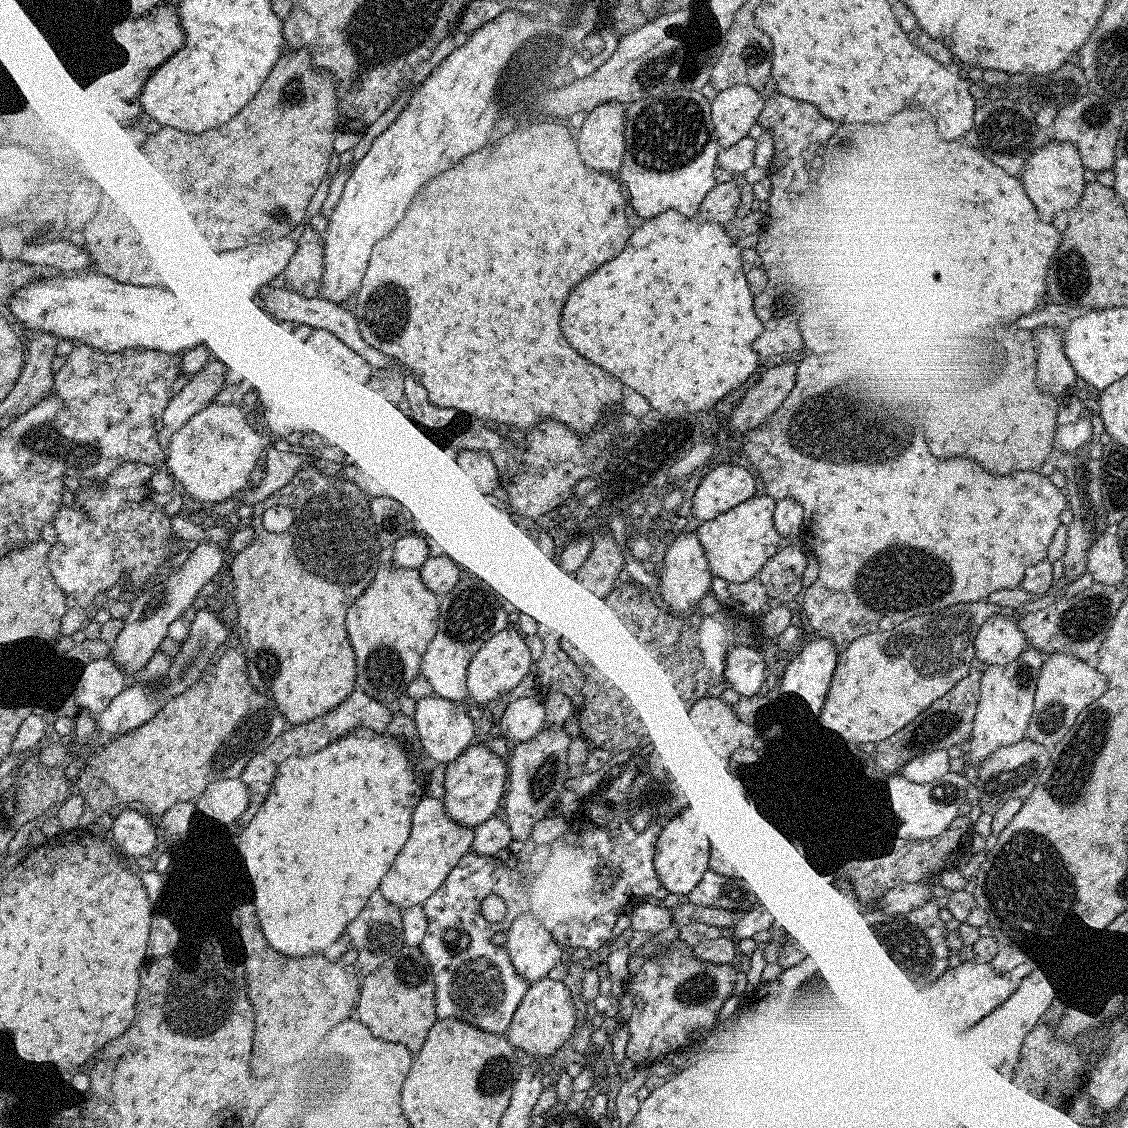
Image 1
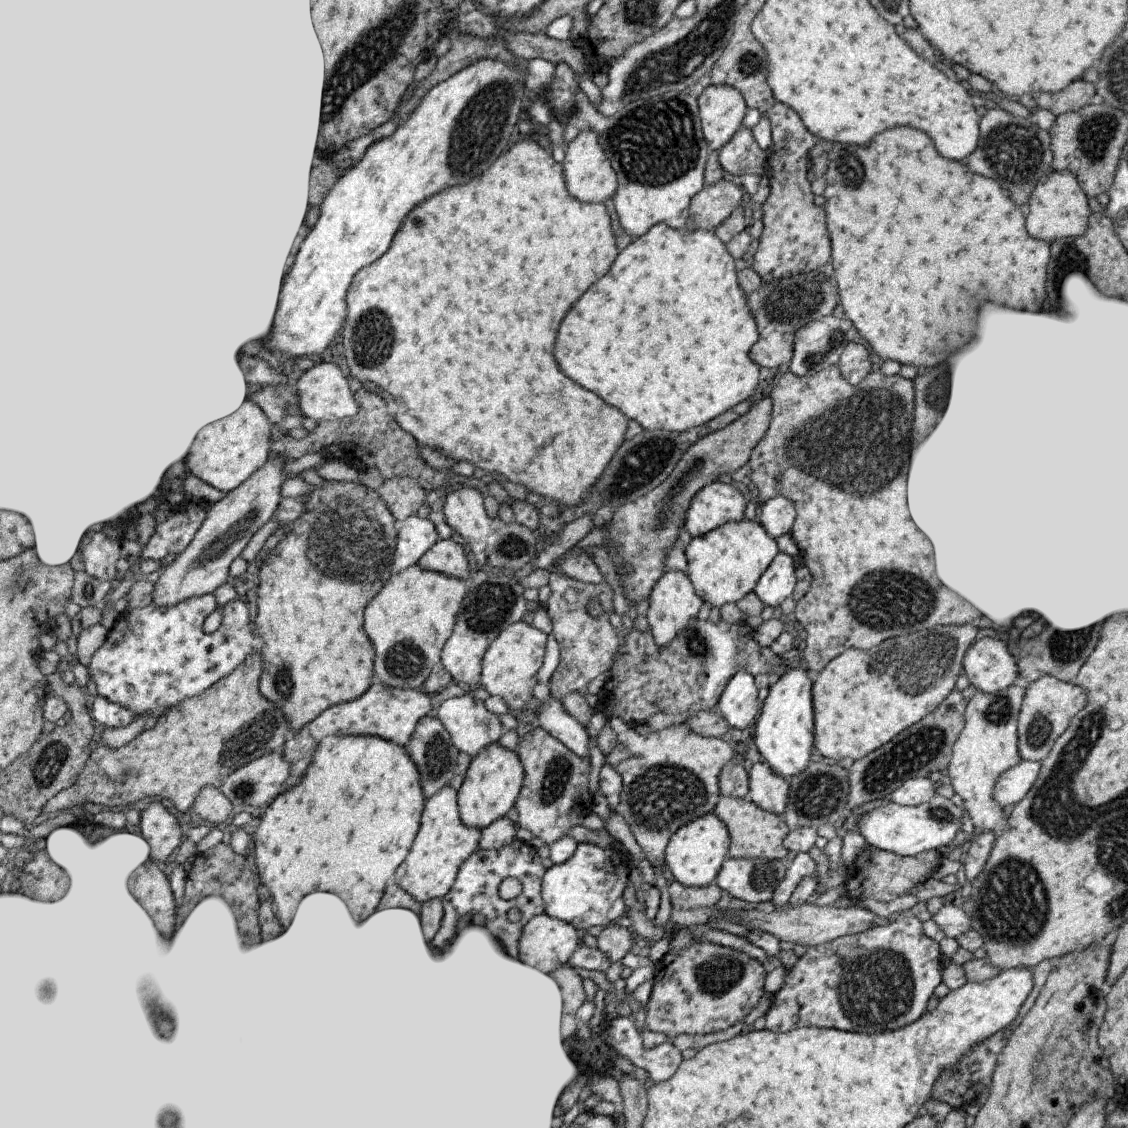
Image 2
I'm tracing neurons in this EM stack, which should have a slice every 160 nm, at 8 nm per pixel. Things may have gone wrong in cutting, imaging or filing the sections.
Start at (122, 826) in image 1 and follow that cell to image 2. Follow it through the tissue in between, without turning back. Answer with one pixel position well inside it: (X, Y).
(162, 832)

